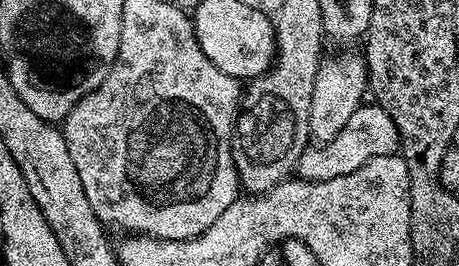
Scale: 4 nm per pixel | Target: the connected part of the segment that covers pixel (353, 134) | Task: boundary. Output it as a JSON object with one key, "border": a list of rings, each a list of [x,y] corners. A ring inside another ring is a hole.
{"border":[[[365,103],[358,111],[354,111],[354,115],[350,115],[346,127],[342,127],[342,131],[338,131],[338,135],[334,135],[332,141],[316,143],[305,149],[304,154],[296,161],[295,172],[305,181],[334,179],[338,175],[350,175],[350,171],[358,171],[358,167],[362,167],[370,159],[378,159],[382,155],[393,155],[399,150],[399,147],[400,132],[394,125],[394,119],[390,119],[390,115],[386,115],[386,111],[381,105]]]}

